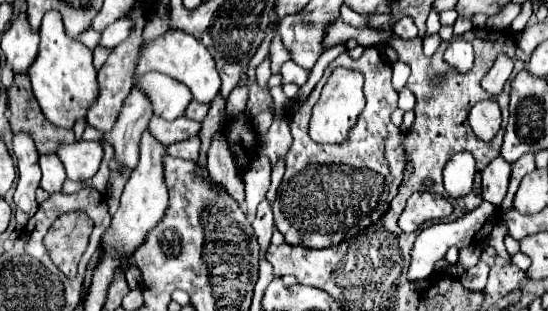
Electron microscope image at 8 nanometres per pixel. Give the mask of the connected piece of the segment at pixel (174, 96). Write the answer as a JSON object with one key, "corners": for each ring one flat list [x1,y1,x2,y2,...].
{"corners":[[156,71,138,75,134,85,148,97,154,113,168,121,184,115,184,109,192,101,190,89,186,89,186,85]]}

